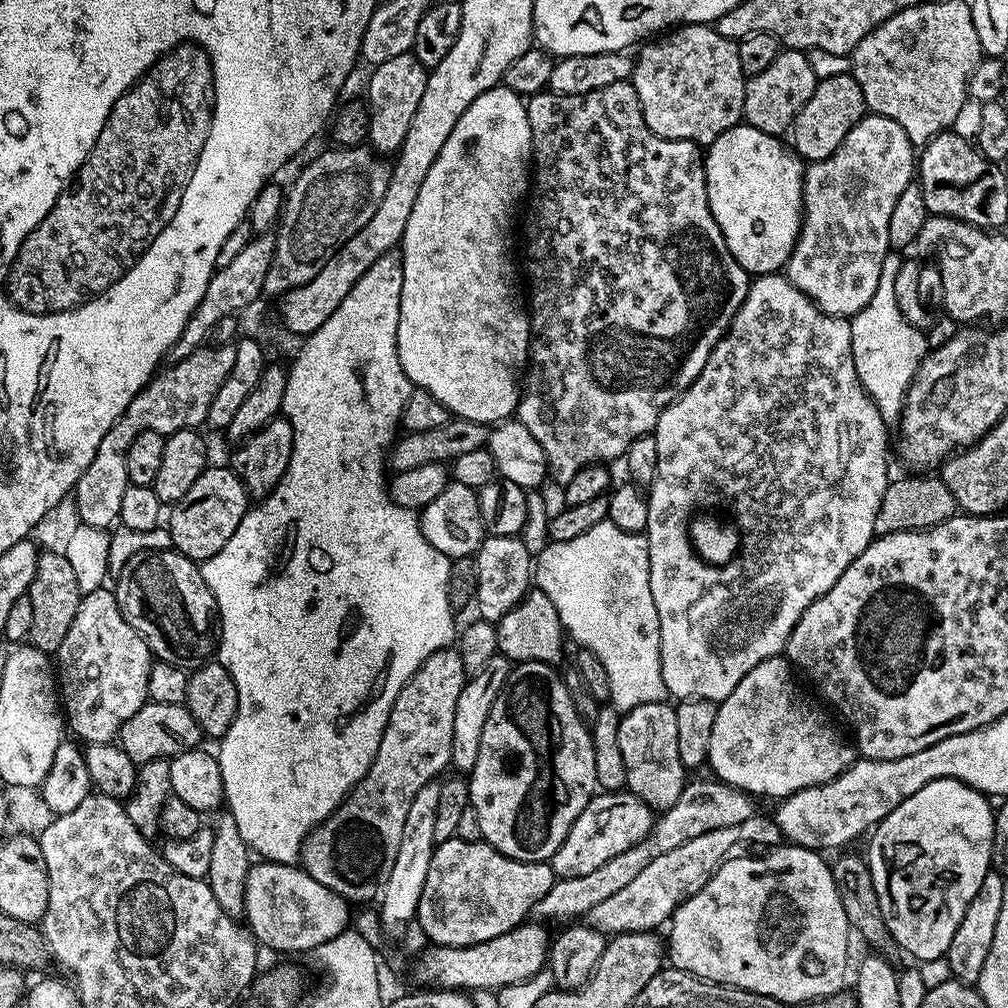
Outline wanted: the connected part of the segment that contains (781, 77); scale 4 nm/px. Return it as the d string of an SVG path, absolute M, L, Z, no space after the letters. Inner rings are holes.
M784 48L762 70L762 74L747 77L744 85L743 123L754 126L771 136L783 137L791 129L794 118L806 102L810 102L810 94L814 94L817 78L810 67L807 51L799 48Z

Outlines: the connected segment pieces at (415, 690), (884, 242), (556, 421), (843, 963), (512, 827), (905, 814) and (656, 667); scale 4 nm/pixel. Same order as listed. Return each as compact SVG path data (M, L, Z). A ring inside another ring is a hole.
M449 646L442 650L438 650L434 654L430 654L430 658L426 658L426 662L422 662L420 669L408 679L406 686L402 686L402 690L398 694L398 698L390 710L388 725L382 734L382 742L378 746L378 754L374 758L370 770L354 787L352 787L347 798L336 807L331 816L327 816L327 818L304 839L304 849L300 852L299 863L316 882L320 882L322 886L328 887L334 894L344 897L349 902L372 899L372 901L375 901L377 897L383 893L384 883L390 878L390 870L394 867L394 858L398 855L398 845L402 842L402 830L406 826L406 813L410 811L410 802L414 802L414 798L418 795L418 790L422 790L422 786L426 786L429 782L435 781L437 777L441 775L439 772L442 771L444 767L447 769L449 765L451 765L452 739L454 738L454 706L458 703L458 694L462 694L462 686L464 685L465 679L466 673L460 653L455 647Z
M865 114L854 126L854 130L850 130L850 134L846 134L846 138L842 138L842 146L838 146L838 150L834 150L834 154L830 158L814 160L807 165L804 173L803 224L800 227L800 237L796 239L796 247L792 249L788 259L786 275L788 280L798 286L803 293L806 293L824 313L831 316L851 318L864 309L866 303L870 302L870 298L874 296L878 278L881 276L882 262L885 260L885 254L890 246L888 243L888 221L892 210L894 210L894 202L898 202L898 197L902 194L902 191L906 190L906 186L913 183L914 169L917 164L914 145L910 142L910 138L906 138L906 130L902 130L902 126L898 126L898 122L894 122L894 118Z
M614 82L614 86L602 86L602 90L569 96L545 90L527 97L526 103L534 161L534 187L530 201L536 212L529 214L528 225L524 228L528 235L526 288L530 293L532 346L531 364L518 405L518 419L530 434L534 434L534 438L538 438L548 459L551 479L563 486L586 466L613 462L619 456L621 459L630 442L649 435L655 429L662 410L676 401L696 381L698 374L702 374L714 346L732 327L732 320L748 293L750 274L738 266L734 254L730 254L726 246L726 238L722 238L722 230L718 230L718 222L714 222L706 194L701 145L692 140L667 140L654 134L650 126L646 126L646 118L642 118L642 106L631 82Z
M786 846L788 848L776 848L773 852L768 852L765 856L751 856L751 854L745 854L739 856L737 860L731 860L722 865L722 867L716 871L714 878L710 878L710 882L706 882L706 886L702 886L702 890L698 890L698 894L694 894L689 900L683 900L683 902L676 908L676 912L673 914L670 927L667 929L668 936L666 935L666 956L670 961L671 967L682 970L683 972L689 972L692 976L697 976L699 980L706 980L709 984L726 984L729 988L741 988L747 992L753 992L754 994L762 994L763 996L769 996L774 998L782 1006L788 1006L788 1004L804 1004L814 1000L825 1000L828 996L834 996L845 991L844 988L844 975L849 975L850 964L848 968L848 936L850 937L850 927L847 922L846 913L842 910L842 901L838 894L838 888L835 885L835 880L832 877L832 869L829 861L824 861L819 851L810 848L797 848L795 846Z
M542 662L517 663L508 675L504 688L498 694L494 706L490 710L490 718L486 718L486 730L482 730L482 746L478 749L478 762L472 768L468 789L470 790L470 807L478 810L478 826L482 826L483 843L497 848L503 856L509 856L522 862L548 862L556 855L556 852L563 846L575 819L582 814L583 808L591 802L594 793L597 791L596 767L594 766L594 746L592 745L592 734L589 725L584 724L568 688L564 685L562 677L556 673L557 669L551 664Z
M938 778L934 782L922 786L922 790L918 790L918 794L910 794L910 798L906 798L906 802L898 805L888 817L871 829L872 841L868 844L866 861L870 874L873 876L874 890L877 891L882 915L886 920L886 926L889 927L890 934L893 935L901 949L908 956L909 954L917 956L917 961L938 959L947 953L950 938L954 938L954 930L958 930L958 922L962 922L962 918L966 914L966 906L970 906L970 902L974 902L974 894L978 894L978 886L982 886L982 878L986 878L986 874L993 867L994 853L992 847L994 846L994 830L996 829L996 812L994 811L994 804L993 808L992 804L993 801L989 797L985 796L983 792L974 790L968 784L958 782L954 778Z
M607 518L590 526L578 538L570 538L570 542L549 542L540 555L534 560L534 584L544 592L550 602L554 602L554 610L558 610L558 618L562 622L565 633L577 640L580 648L598 654L598 662L606 666L606 678L610 678L610 704L617 712L623 714L634 710L634 706L642 706L650 702L665 702L669 699L666 682L662 682L662 666L660 665L660 631L658 630L658 610L654 610L654 597L650 594L650 554L648 553L647 535L638 532L627 532L614 526Z

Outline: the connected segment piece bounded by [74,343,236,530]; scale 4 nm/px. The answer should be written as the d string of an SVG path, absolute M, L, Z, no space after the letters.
M231 343L224 344L221 348L205 346L194 350L186 358L169 363L167 365L169 368L165 372L160 370L153 375L147 386L130 402L130 406L126 406L120 419L114 422L114 426L110 426L110 430L106 430L106 438L98 442L94 462L90 462L82 478L78 478L74 489L74 500L76 496L76 512L80 515L78 518L80 524L108 530L111 529L112 523L115 525L119 521L122 496L129 486L128 476L124 473L124 459L130 450L130 442L134 442L134 438L143 432L157 432L167 438L183 428L199 429L201 427L199 424L203 425L207 421L210 402L214 402L214 394L218 394L222 382L226 382L226 374L230 374L230 366L234 366L235 353L235 347Z

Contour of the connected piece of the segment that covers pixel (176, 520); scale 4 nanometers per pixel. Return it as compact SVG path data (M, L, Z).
M231 467L205 468L202 474L198 474L198 482L194 482L194 486L190 486L189 492L178 503L171 505L169 512L172 513L167 513L166 524L168 520L168 536L172 539L171 547L175 551L181 552L186 558L197 562L214 558L214 554L218 554L218 550L227 548L230 538L238 530L238 526L249 507L250 497L246 486Z

